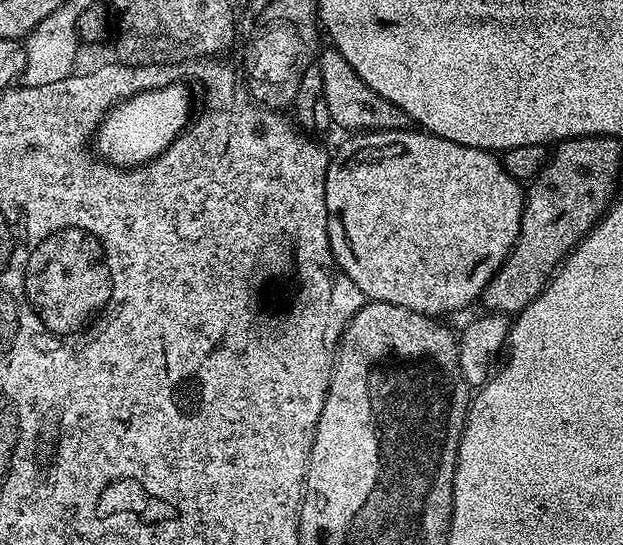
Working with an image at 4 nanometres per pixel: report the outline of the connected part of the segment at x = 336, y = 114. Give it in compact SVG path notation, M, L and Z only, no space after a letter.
M326 47L320 50L315 61L315 68L323 75L323 99L327 103L329 120L345 131L376 131L379 129L404 129L410 124L409 117L393 103L375 95L355 71L339 50Z

